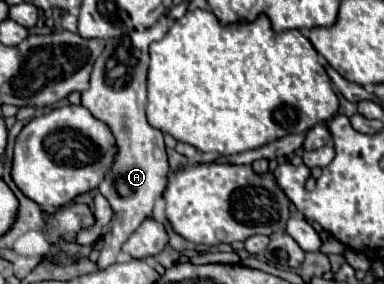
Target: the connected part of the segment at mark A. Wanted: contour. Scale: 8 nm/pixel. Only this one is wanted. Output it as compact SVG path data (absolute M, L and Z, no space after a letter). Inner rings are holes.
M161 16L159 22L143 32L133 30L131 34L123 34L119 38L107 40L105 50L95 62L89 90L81 94L83 106L89 112L103 120L115 134L119 154L111 172L99 186L99 192L109 200L113 208L113 218L109 222L109 230L105 234L105 242L101 248L101 256L97 260L99 268L107 268L115 264L117 254L121 252L123 242L137 230L137 226L151 216L155 200L167 186L167 154L163 144L163 132L149 126L145 118L145 104L147 104L147 66L149 66L149 44L153 40L161 40L169 28L169 18Z

